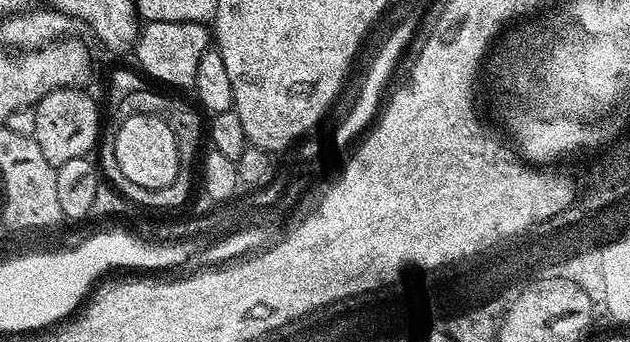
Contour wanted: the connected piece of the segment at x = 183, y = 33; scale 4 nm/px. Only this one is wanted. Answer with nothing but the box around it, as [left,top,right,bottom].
[135,21,211,89]

